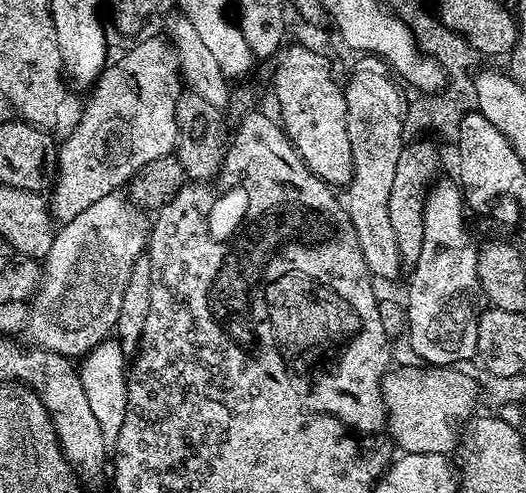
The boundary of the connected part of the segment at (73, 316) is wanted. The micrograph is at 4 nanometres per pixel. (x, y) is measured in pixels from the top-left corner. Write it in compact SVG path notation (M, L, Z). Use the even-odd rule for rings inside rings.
M119 191L97 199L97 203L93 203L93 207L85 207L85 211L77 215L77 219L62 222L58 226L47 256L42 258L39 287L29 301L31 314L25 333L26 336L31 336L30 344L72 359L79 359L102 341L108 340L117 323L117 315L121 315L125 283L129 283L129 275L137 259L144 256L148 244L148 214Z

